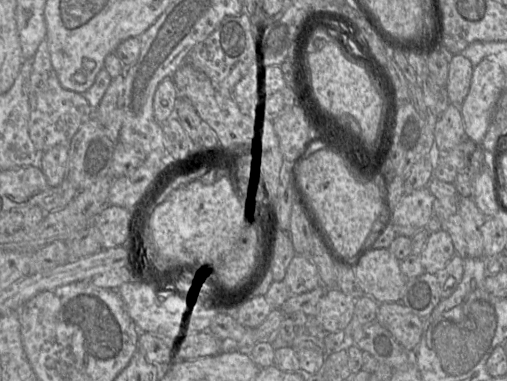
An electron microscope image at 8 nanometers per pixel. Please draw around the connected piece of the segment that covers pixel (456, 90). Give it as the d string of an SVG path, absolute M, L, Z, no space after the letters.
M461 54L452 56L449 64L446 91L453 105L461 105L466 98L471 84L474 65Z

